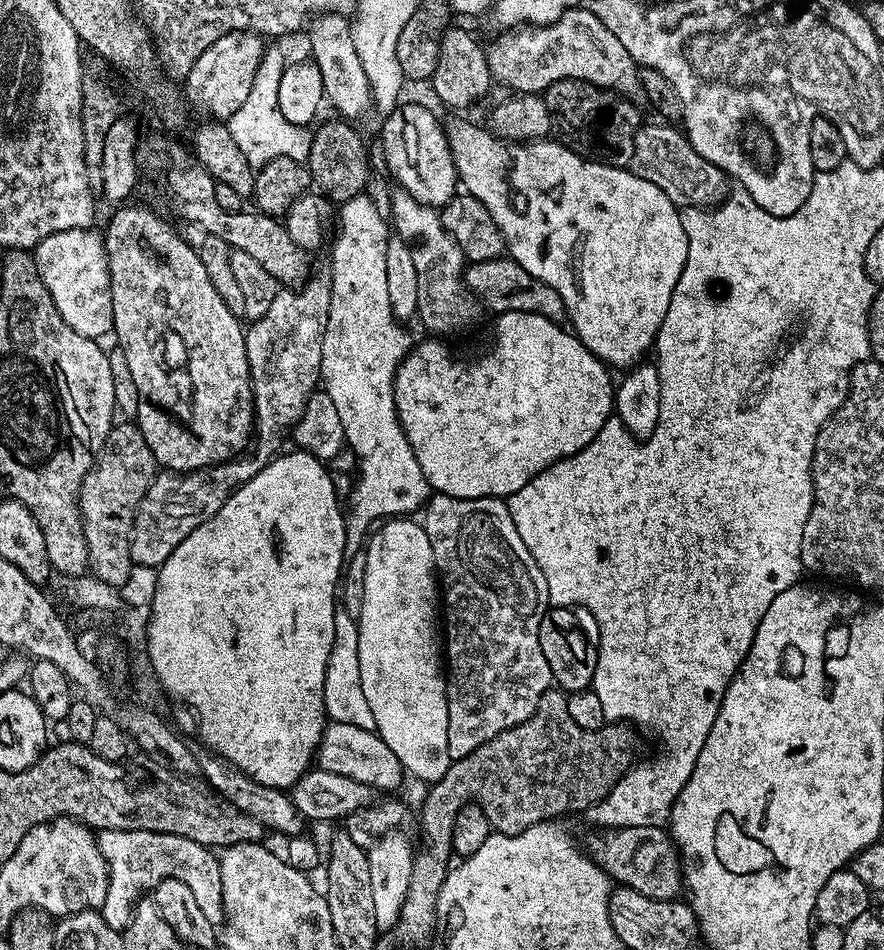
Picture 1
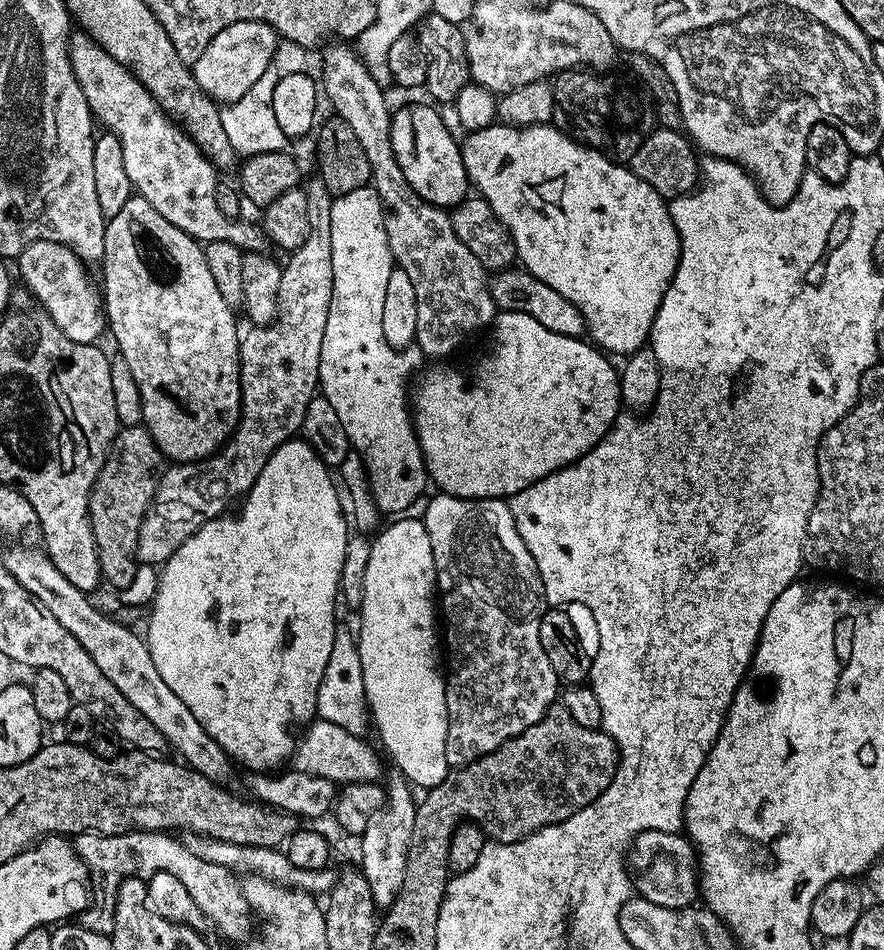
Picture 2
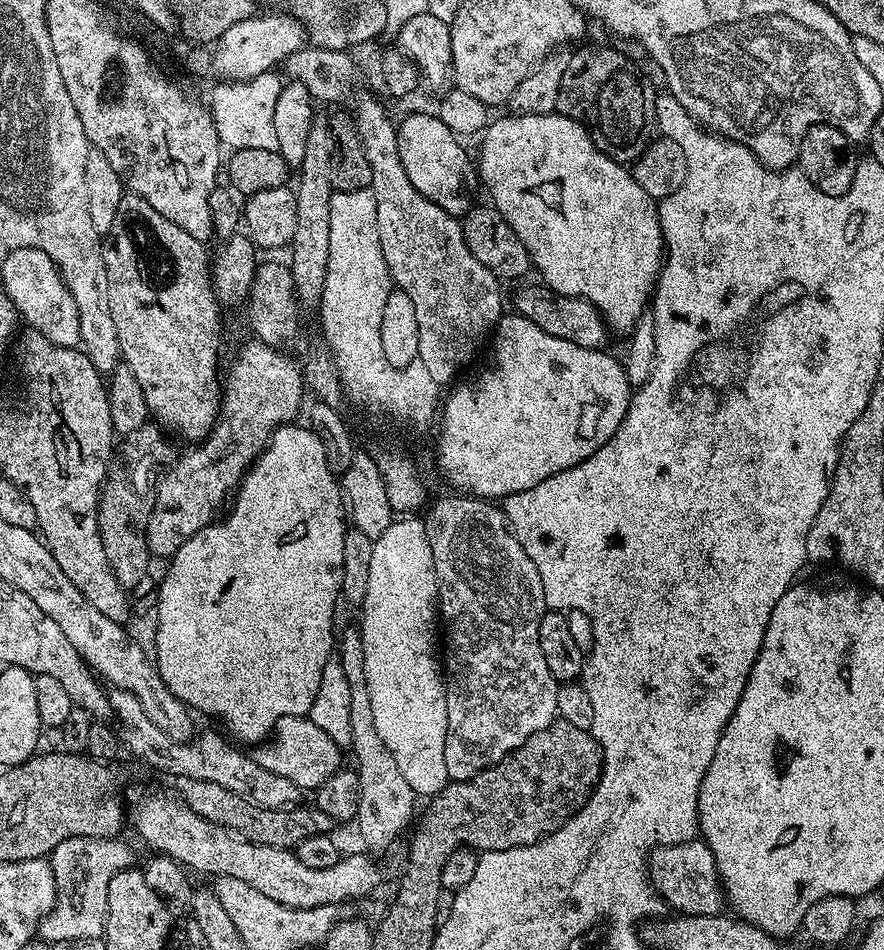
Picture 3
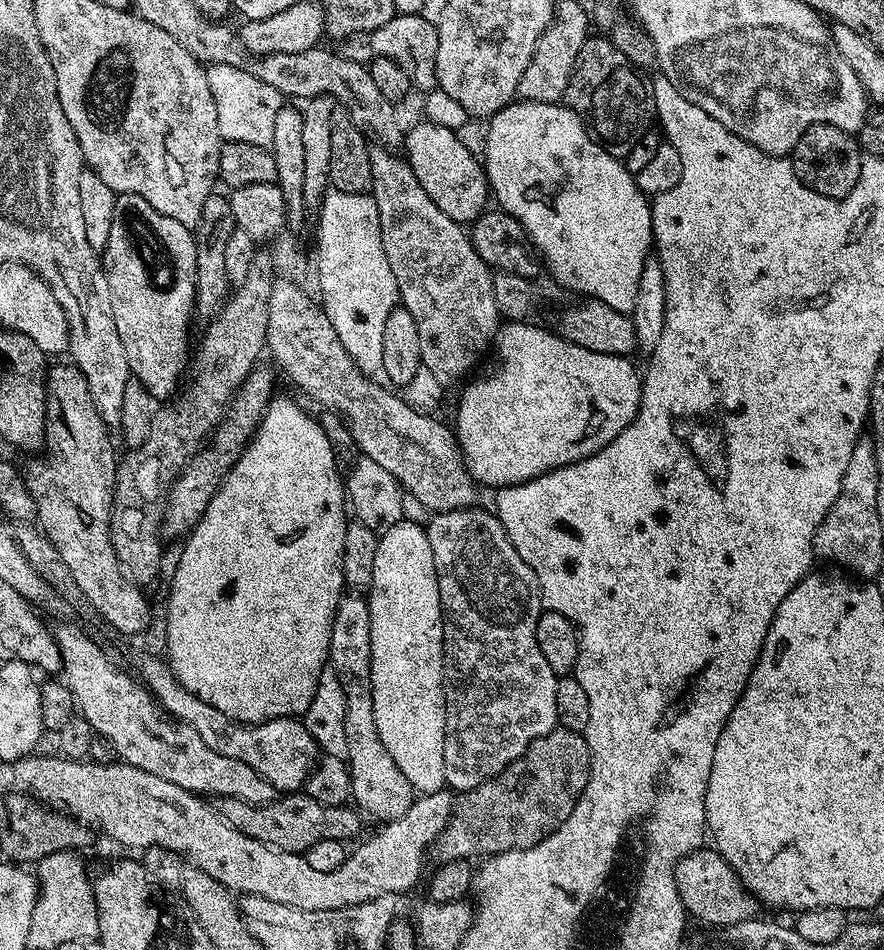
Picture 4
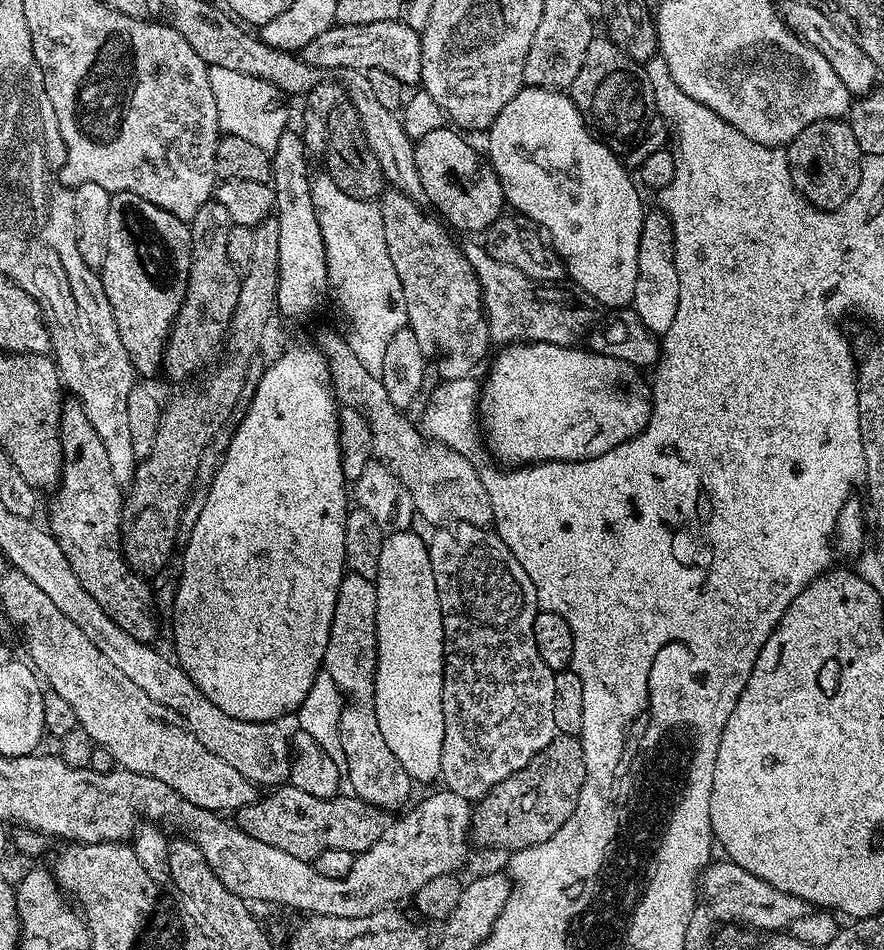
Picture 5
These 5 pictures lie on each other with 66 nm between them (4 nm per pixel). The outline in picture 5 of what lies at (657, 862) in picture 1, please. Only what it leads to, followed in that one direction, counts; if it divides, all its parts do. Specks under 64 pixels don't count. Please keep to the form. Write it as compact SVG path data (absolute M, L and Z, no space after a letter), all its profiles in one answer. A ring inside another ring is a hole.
M730 859L718 860L709 863L700 873L698 881L699 899L711 912L713 921L742 924L761 933L764 931L764 934L775 934L791 929L792 924L798 922L798 918L806 918L810 905L802 898L770 886L770 882L750 874L750 870L742 870L742 866Z

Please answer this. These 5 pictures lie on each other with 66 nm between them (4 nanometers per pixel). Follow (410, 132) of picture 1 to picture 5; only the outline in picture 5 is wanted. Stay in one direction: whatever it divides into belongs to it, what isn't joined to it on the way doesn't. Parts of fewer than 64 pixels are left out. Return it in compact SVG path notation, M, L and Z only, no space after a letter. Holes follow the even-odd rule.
M443 126L431 130L424 137L415 141L414 162L418 166L418 178L422 178L424 200L432 203L442 217L445 225L457 228L460 232L483 232L502 215L506 208L504 191L498 182L498 174L483 155L480 156L463 140L461 133L455 127Z

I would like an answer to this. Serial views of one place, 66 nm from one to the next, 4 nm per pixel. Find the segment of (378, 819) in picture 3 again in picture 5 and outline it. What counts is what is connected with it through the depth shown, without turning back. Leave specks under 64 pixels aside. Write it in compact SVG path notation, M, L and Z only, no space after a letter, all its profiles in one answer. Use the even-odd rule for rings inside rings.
M348 572L338 586L338 602L334 602L334 622L330 626L330 638L326 642L323 671L334 678L334 686L344 699L340 719L342 751L346 754L346 784L351 795L373 804L376 808L403 809L409 803L408 795L414 789L414 781L394 758L382 730L378 730L376 713L376 619L378 618L378 594L371 580Z

